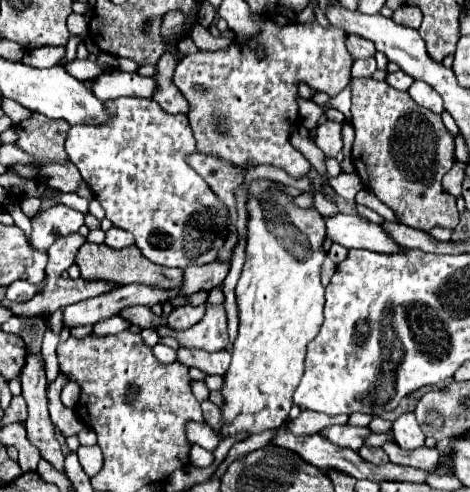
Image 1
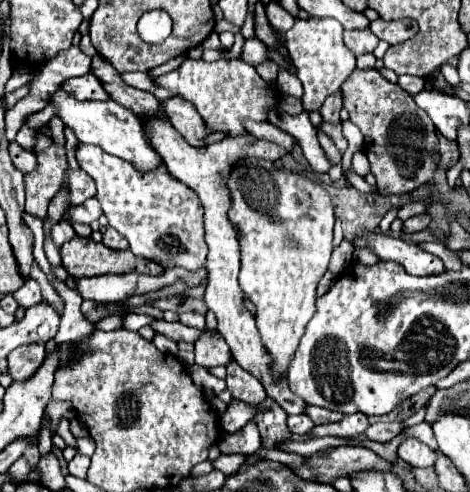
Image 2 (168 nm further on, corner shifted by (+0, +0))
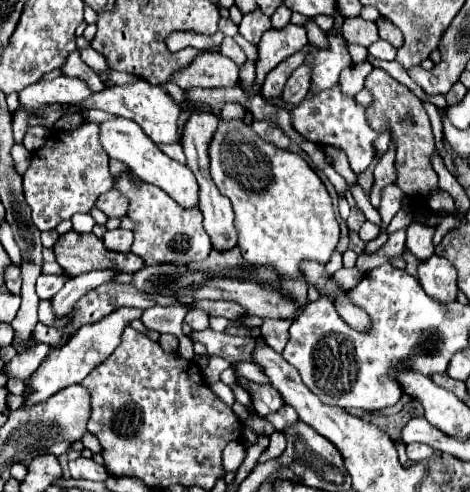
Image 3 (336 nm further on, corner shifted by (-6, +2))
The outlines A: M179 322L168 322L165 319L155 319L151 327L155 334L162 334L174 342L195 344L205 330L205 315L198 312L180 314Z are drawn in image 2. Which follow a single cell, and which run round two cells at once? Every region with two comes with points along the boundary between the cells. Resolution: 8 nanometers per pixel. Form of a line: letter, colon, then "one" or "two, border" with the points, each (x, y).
A: two, border (179, 322), (181, 321), (188, 326), (202, 330)

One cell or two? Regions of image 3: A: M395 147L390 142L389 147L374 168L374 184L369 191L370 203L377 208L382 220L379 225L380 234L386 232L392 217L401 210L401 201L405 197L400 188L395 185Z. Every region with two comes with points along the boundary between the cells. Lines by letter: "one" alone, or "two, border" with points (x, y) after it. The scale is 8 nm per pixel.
A: two, border (393, 184), (388, 184), (381, 191), (379, 208)

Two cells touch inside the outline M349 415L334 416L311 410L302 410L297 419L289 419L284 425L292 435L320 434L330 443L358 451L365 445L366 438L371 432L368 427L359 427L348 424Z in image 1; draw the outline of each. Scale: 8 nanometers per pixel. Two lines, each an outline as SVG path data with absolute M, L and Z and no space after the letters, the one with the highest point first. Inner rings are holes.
M302 410L297 419L289 419L284 425L292 435L319 434L329 425L347 425L349 415L338 414L334 416L322 414L311 410Z
M347 424L329 425L319 434L323 439L330 441L330 443L338 447L345 447L357 452L358 449L365 445L365 440L371 432L368 427Z

